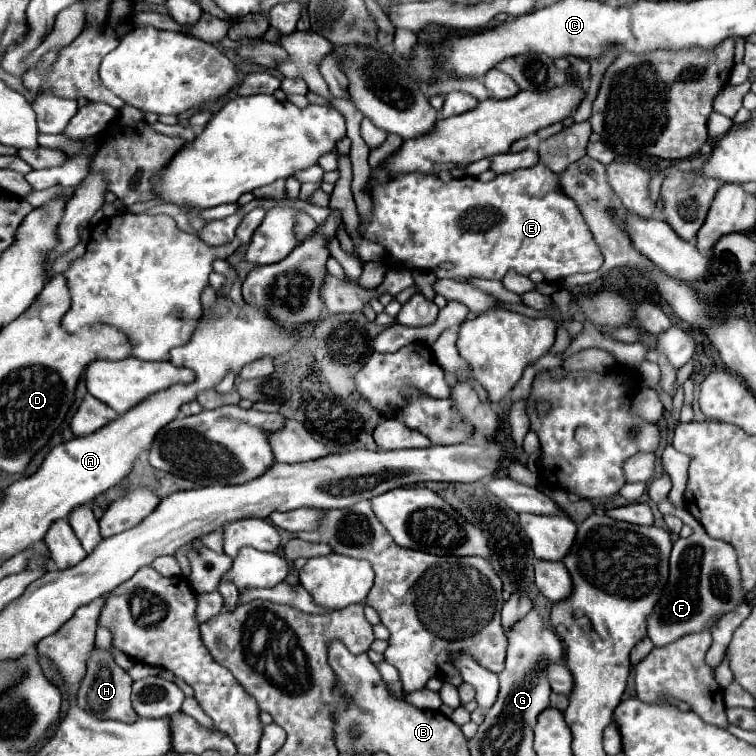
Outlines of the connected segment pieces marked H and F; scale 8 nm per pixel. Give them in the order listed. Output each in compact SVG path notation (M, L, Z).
M95 646L91 650L91 656L87 658L87 672L83 680L79 682L77 690L77 704L95 714L97 718L111 718L111 720L123 720L123 722L135 722L135 710L131 710L131 676L119 668L111 656L111 652Z
M699 526L689 538L679 538L673 544L665 592L655 604L655 610L647 616L649 638L655 646L665 646L683 638L683 634L703 630L711 618L731 612L745 596L741 590L735 550L723 540L711 540L715 538Z

